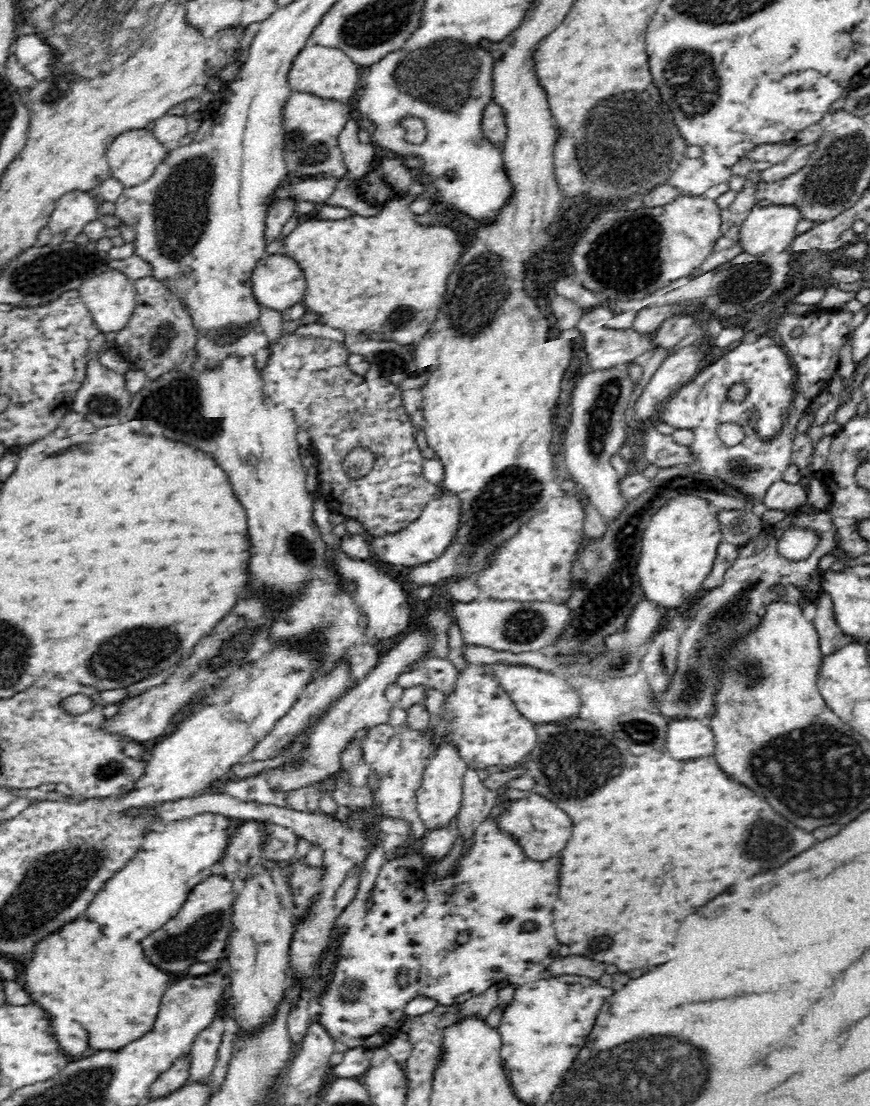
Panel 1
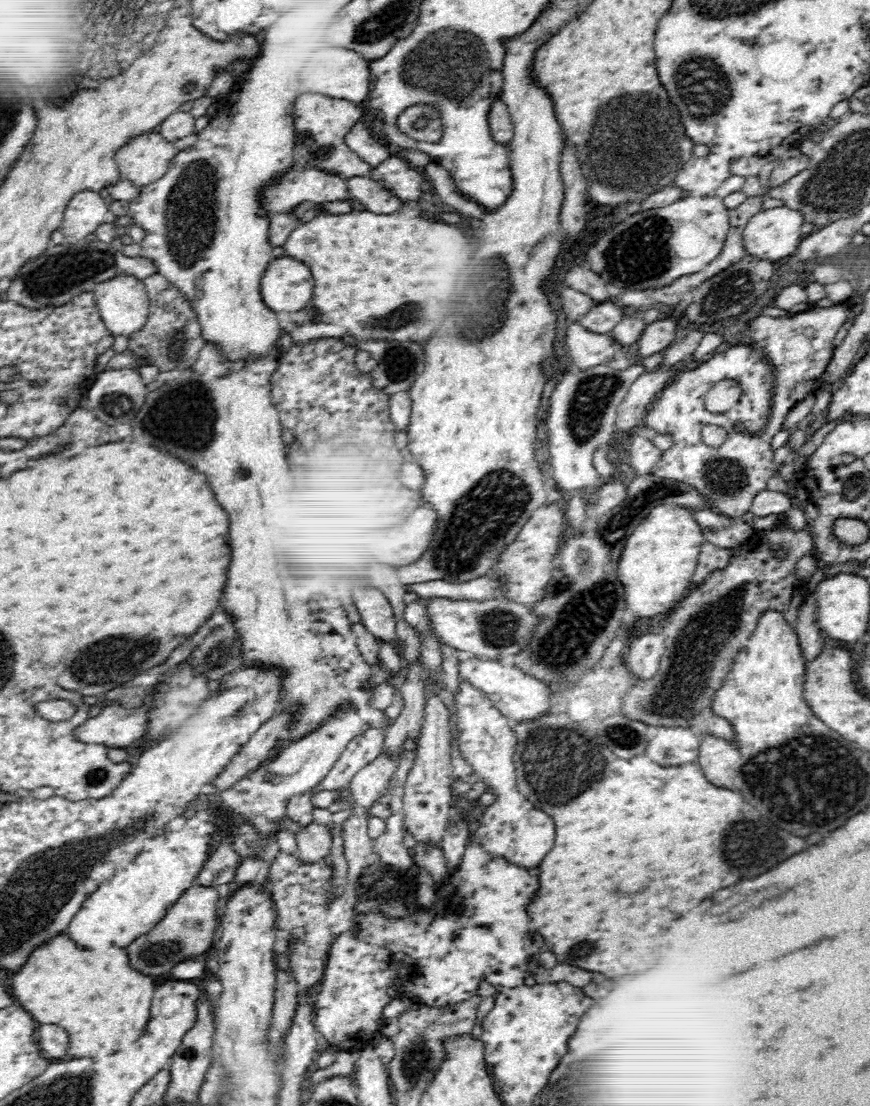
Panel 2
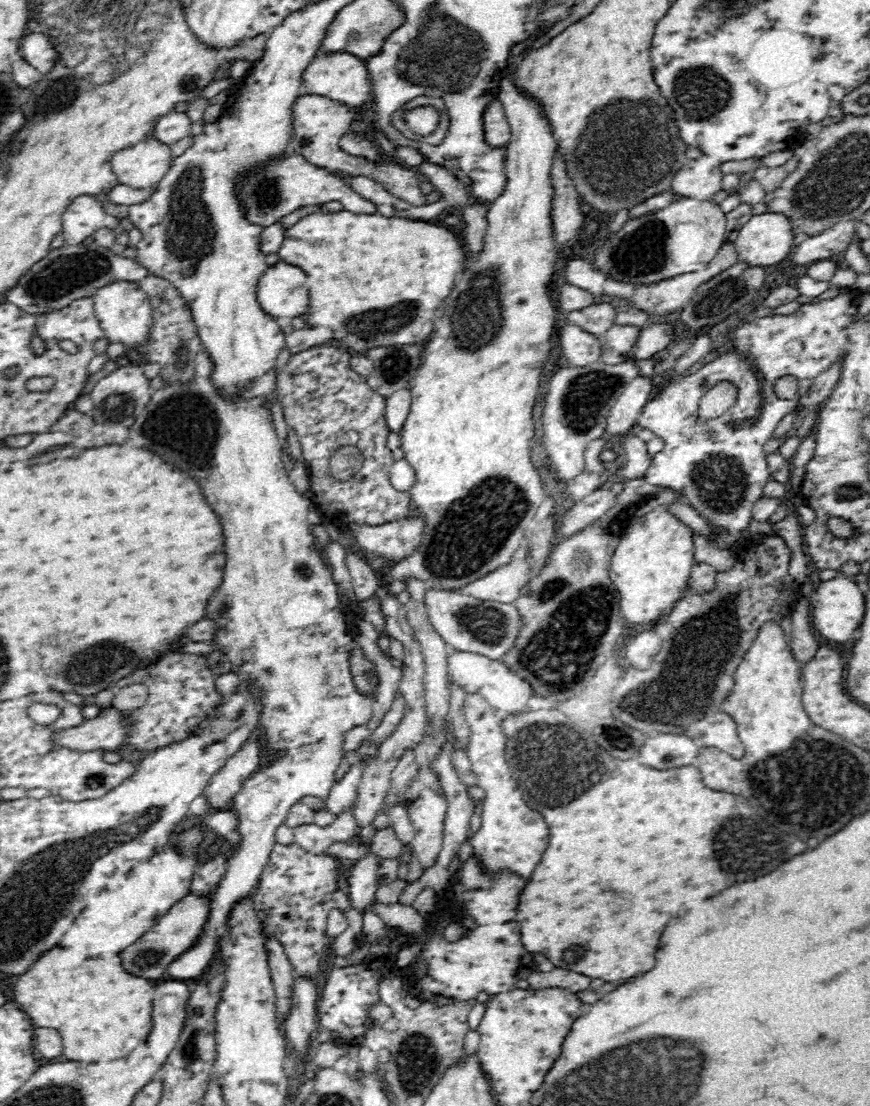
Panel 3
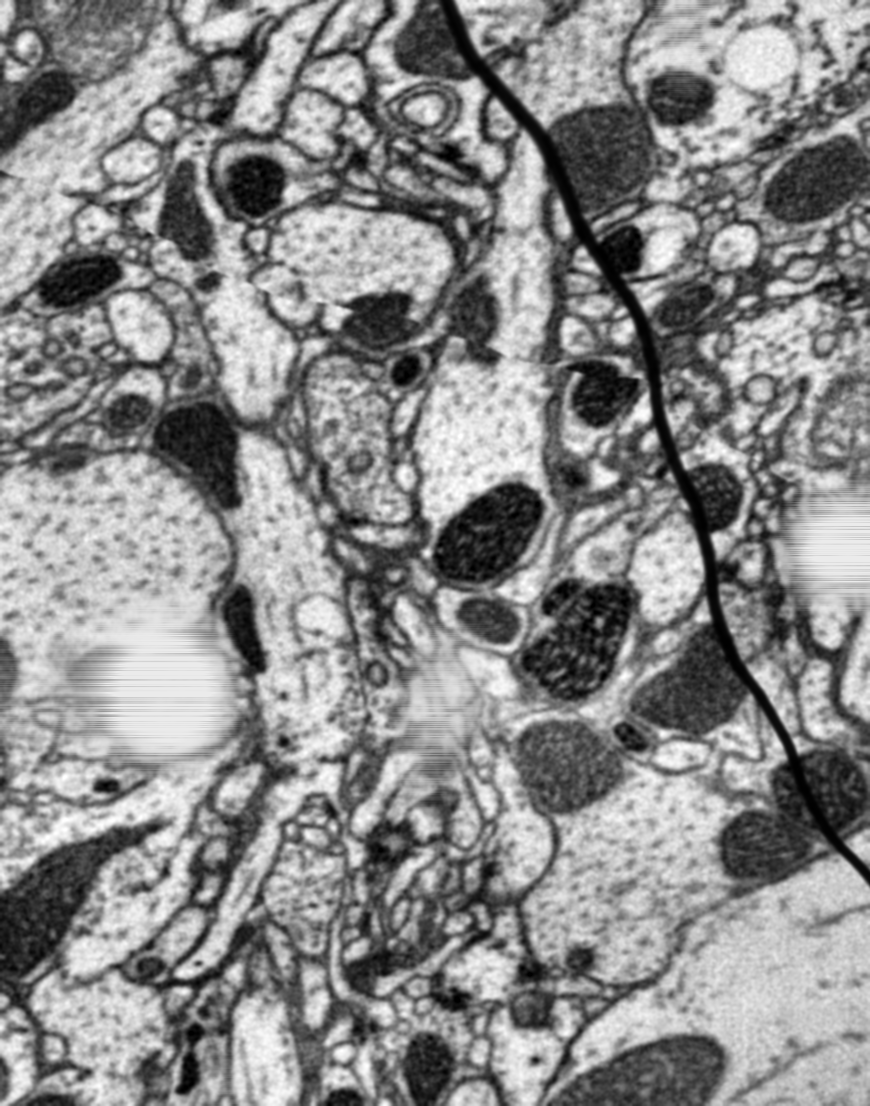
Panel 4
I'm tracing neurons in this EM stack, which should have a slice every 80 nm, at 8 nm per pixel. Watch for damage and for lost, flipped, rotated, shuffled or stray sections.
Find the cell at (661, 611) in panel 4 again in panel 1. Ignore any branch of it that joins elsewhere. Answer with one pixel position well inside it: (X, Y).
(679, 549)

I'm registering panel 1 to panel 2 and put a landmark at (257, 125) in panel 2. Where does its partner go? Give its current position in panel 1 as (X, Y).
(245, 128)

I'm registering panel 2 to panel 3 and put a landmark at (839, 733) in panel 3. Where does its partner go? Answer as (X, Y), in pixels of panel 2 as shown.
(839, 733)

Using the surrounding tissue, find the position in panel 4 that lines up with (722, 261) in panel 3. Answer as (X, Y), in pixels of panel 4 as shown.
(699, 263)

